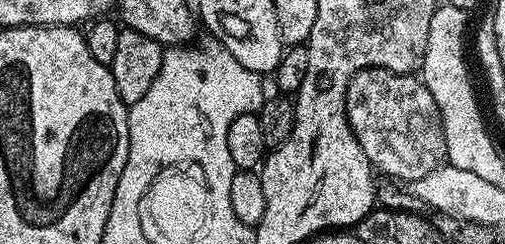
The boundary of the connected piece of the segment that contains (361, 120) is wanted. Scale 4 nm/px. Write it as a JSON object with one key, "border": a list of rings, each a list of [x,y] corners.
{"border":[[[369,67],[352,77],[346,90],[346,120],[368,161],[379,172],[391,175],[391,180],[401,181],[406,185],[439,167],[446,159],[445,137],[442,132],[441,114],[432,93],[422,83],[417,74],[397,75],[388,69]]]}

